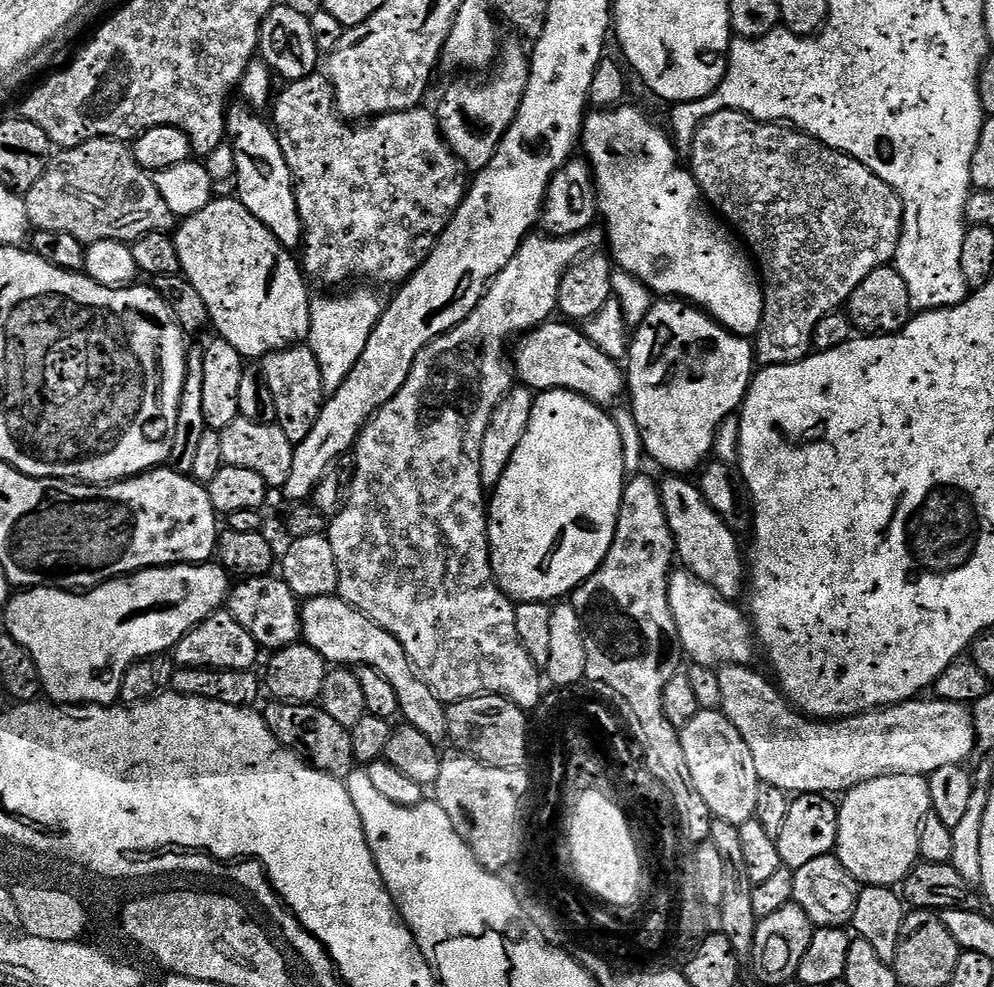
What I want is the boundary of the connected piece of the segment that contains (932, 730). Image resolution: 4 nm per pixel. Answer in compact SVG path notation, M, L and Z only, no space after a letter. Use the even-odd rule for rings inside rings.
M730 664L719 669L718 675L720 685L722 686L722 702L720 708L724 713L724 717L730 721L738 730L738 734L742 734L742 738L746 738L746 746L750 746L750 754L754 757L754 767L758 769L758 778L761 784L769 784L770 786L778 786L778 790L789 794L843 794L848 792L854 786L858 786L862 782L870 782L870 778L882 778L890 774L910 774L911 776L923 776L927 778L934 770L939 770L941 766L954 766L955 764L964 764L967 759L976 752L976 731L974 730L974 722L972 721L972 713L969 705L955 704L954 702L946 702L945 700L937 700L935 698L913 698L903 700L900 704L889 704L886 708L876 708L872 712L860 712L856 716L846 716L843 718L833 719L831 722L825 722L820 718L809 718L803 712L797 710L790 703L787 696L771 679L767 680L760 672L755 672L755 667L745 666L743 664Z

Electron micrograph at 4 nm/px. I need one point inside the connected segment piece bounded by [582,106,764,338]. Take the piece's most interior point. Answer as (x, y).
(661, 231)

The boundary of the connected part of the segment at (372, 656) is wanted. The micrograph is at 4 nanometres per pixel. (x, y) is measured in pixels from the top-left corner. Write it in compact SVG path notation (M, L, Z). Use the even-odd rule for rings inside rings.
M339 595L310 598L300 605L300 628L303 643L308 644L332 666L363 666L378 670L394 686L398 694L400 716L403 723L414 726L414 730L426 734L430 742L438 746L448 740L448 710L443 700L439 700L426 686L426 682L412 667L406 650L382 626L378 626L366 614L350 606Z

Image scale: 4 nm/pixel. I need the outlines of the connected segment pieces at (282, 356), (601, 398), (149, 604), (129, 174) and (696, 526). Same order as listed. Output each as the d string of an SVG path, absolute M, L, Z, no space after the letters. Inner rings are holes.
M307 346L283 348L263 357L262 367L266 382L270 382L270 390L274 393L276 423L293 446L301 444L306 434L314 430L314 422L318 422L318 414L324 409L326 399L318 358L314 358L312 349Z
M556 318L539 324L515 341L514 376L523 387L537 393L558 390L577 392L605 410L617 407L626 396L625 369L602 354L602 350L598 350L598 346L594 346L594 342L590 342L590 338L575 323L561 322Z
M209 562L207 564L170 564L163 568L143 568L142 571L133 572L127 578L107 580L105 584L100 584L97 588L89 588L83 592L66 592L63 588L26 588L17 591L2 610L2 616L4 616L3 631L7 635L12 636L14 642L18 642L22 646L26 646L26 650L30 650L30 654L38 666L38 674L40 675L43 691L47 695L49 692L53 696L51 699L57 705L96 704L92 706L112 706L120 699L122 678L126 678L126 670L130 670L132 664L135 664L138 660L145 660L148 656L163 656L171 653L178 641L186 634L190 634L190 630L194 630L194 626L198 626L206 618L210 618L215 612L219 612L225 607L229 591L230 573L218 562Z
M107 138L88 140L84 144L79 144L77 148L66 148L57 151L53 155L51 164L48 165L46 174L42 178L38 178L38 182L34 182L34 186L30 186L28 192L23 193L23 198L24 205L26 206L26 214L28 215L28 223L33 229L58 230L62 234L71 234L72 237L78 238L86 246L94 242L102 242L103 240L131 242L142 238L146 234L154 234L155 232L171 233L178 224L178 218L172 213L170 206L166 206L166 198L162 198L162 194L158 194L158 186L156 185L155 179L153 179L145 168L138 166L135 151L122 140L109 140Z
M672 474L659 481L666 522L670 522L679 563L710 586L724 600L739 601L746 592L746 556L740 553L737 533L713 510L691 479Z

